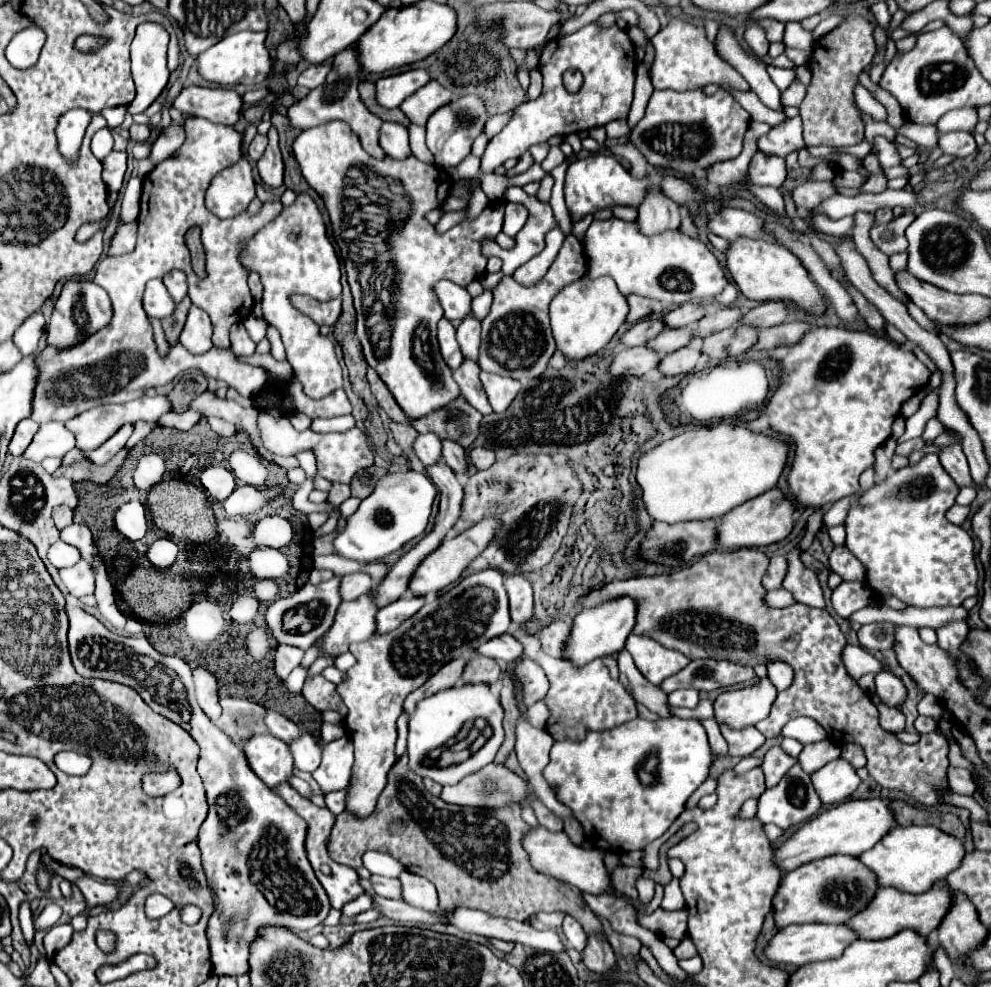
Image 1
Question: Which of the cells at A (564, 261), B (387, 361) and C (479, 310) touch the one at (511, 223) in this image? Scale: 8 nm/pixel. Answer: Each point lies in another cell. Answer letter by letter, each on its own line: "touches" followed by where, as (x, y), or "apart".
A: apart
B: touches (503, 216)
C: apart

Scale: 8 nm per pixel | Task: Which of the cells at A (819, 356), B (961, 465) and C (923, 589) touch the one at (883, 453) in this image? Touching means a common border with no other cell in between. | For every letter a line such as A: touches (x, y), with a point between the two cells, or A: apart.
A: touches (876, 449)
B: apart
C: touches (885, 478)

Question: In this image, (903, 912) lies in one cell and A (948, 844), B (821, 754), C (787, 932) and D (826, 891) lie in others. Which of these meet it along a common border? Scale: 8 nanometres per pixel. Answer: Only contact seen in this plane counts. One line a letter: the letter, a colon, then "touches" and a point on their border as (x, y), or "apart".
A: touches (906, 892)
B: apart
C: touches (851, 929)
D: touches (863, 908)

